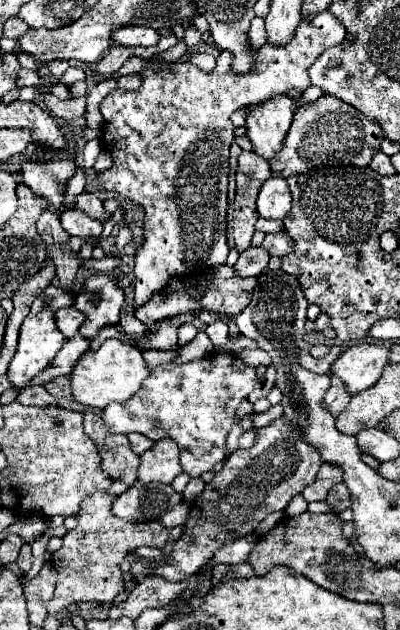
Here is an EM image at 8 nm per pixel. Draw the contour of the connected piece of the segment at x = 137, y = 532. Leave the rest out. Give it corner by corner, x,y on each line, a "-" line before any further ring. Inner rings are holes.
96,491
94,495
82,501
78,513
78,525
62,537
62,549
52,553
50,563
56,565
58,581
54,599
48,605
48,611
58,611
70,605
68,597
76,597
80,601
112,601
120,591
124,591
122,571
118,563
126,557
126,553
134,547
164,547
168,541
168,531
158,521
148,523
130,523
118,519
110,513
114,503
114,495
106,491

